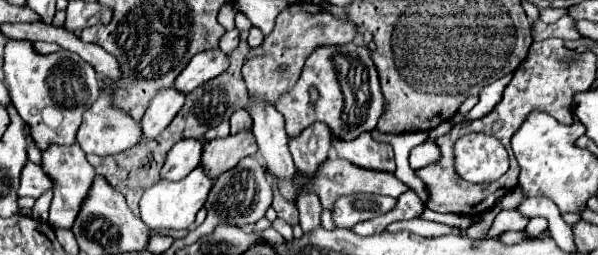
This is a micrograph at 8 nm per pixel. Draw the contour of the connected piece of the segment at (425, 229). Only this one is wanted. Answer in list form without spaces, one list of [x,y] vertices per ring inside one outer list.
[[[416,218],[416,220],[406,220],[406,222],[392,222],[390,226],[386,226],[386,232],[388,230],[406,230],[406,232],[412,232],[412,234],[418,234],[418,236],[442,236],[442,234],[462,234],[460,228],[456,226],[448,226],[448,224],[440,224],[440,222],[428,222],[428,220],[422,220],[422,218]]]

